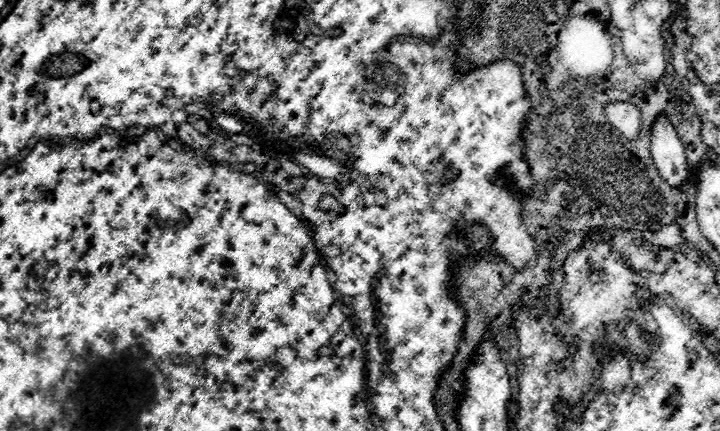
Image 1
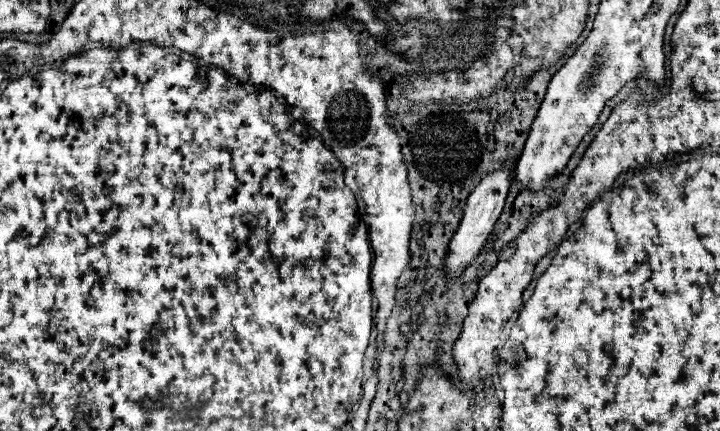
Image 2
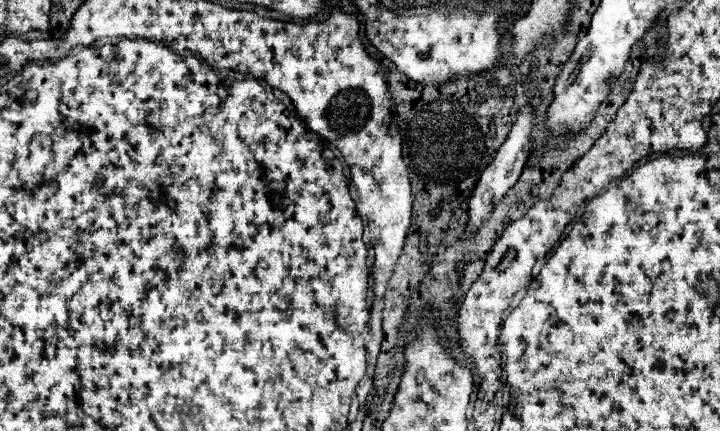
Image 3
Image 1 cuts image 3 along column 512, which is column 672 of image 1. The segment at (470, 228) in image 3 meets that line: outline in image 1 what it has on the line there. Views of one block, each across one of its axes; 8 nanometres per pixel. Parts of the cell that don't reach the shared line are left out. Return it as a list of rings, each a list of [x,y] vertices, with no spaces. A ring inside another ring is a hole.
[[[660,114],[650,128],[650,154],[664,182],[680,186],[688,180],[684,146],[666,114]]]

